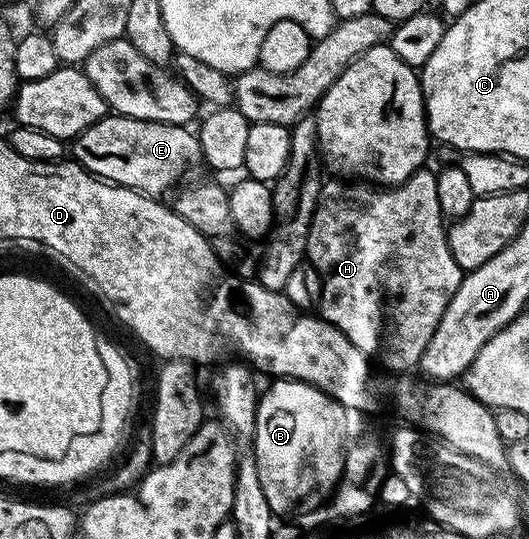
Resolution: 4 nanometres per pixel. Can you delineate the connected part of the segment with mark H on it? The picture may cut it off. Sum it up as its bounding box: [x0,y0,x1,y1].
[303,169,463,373]

